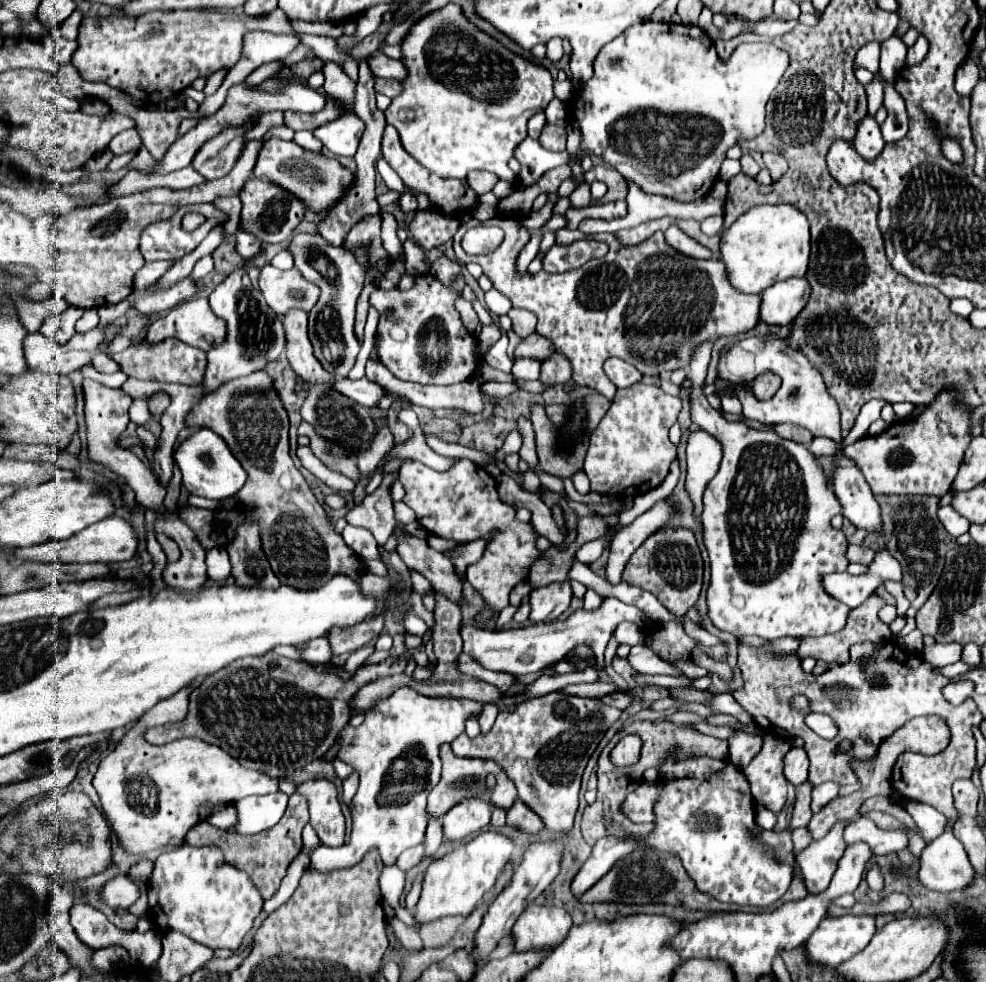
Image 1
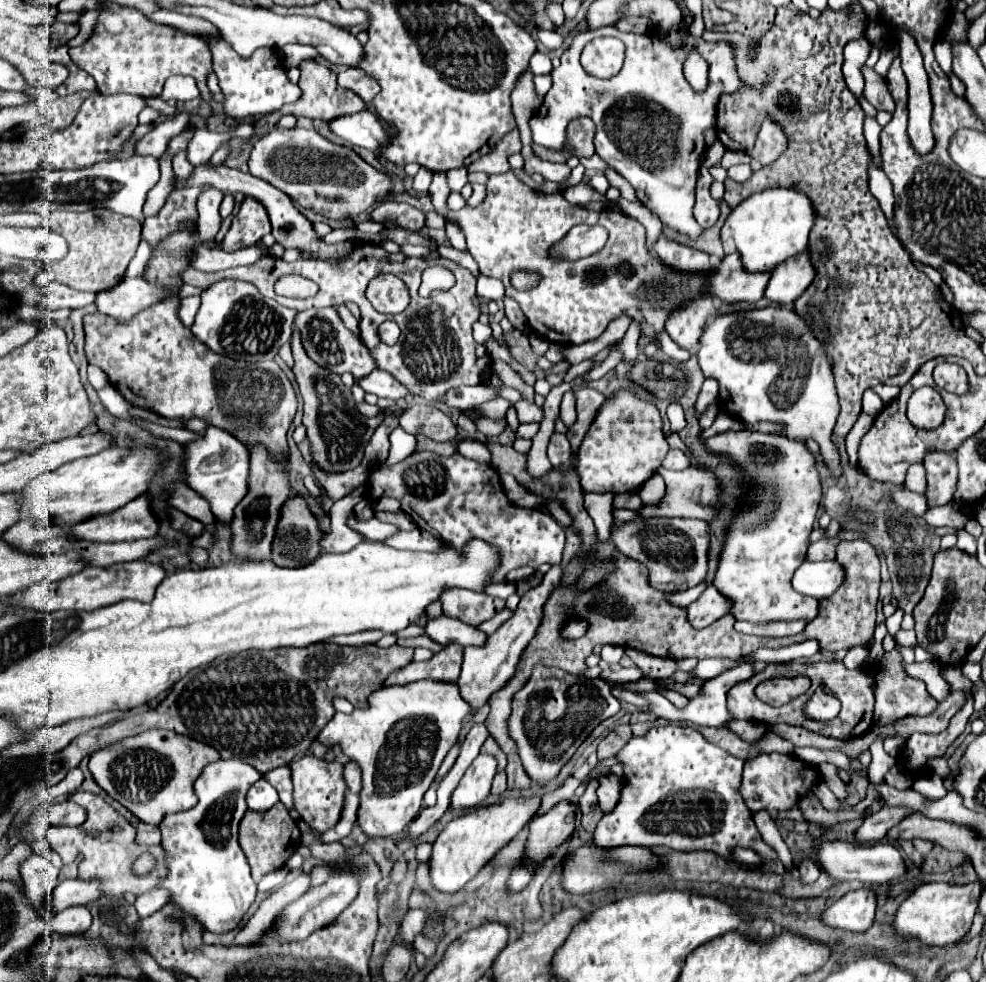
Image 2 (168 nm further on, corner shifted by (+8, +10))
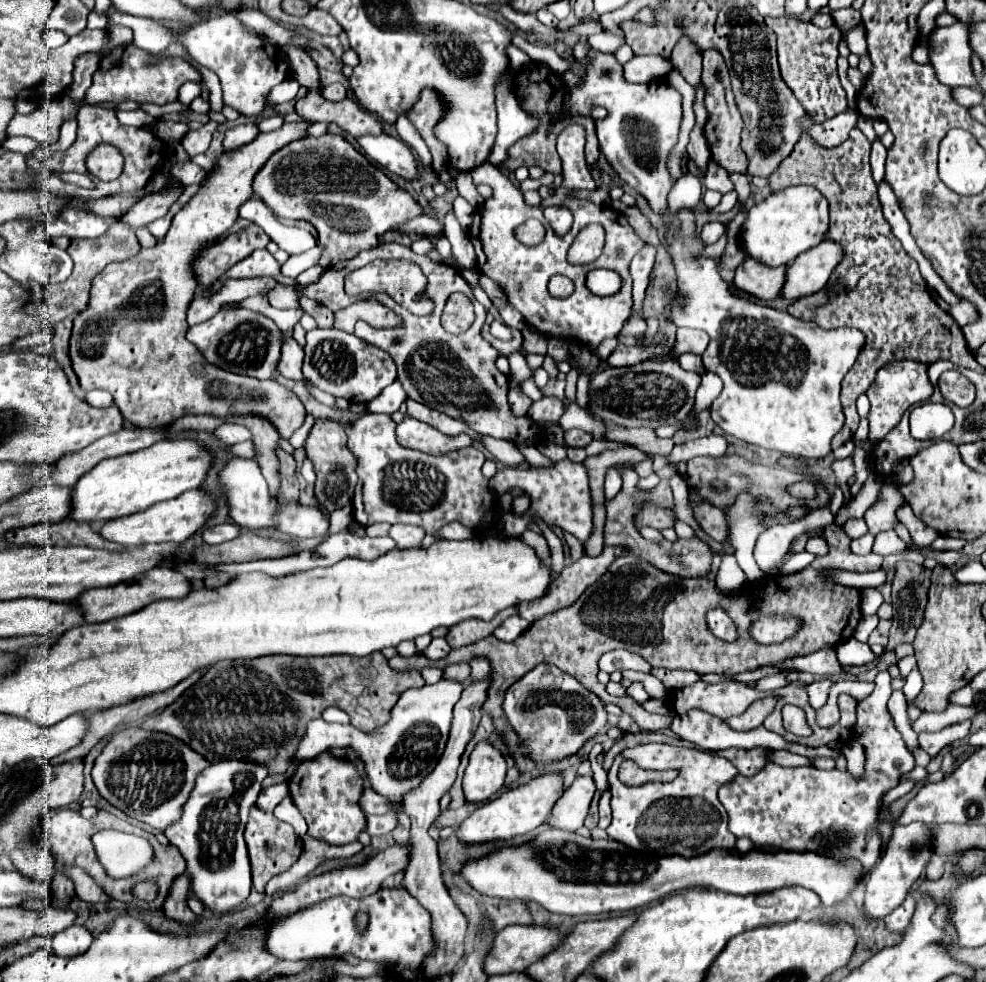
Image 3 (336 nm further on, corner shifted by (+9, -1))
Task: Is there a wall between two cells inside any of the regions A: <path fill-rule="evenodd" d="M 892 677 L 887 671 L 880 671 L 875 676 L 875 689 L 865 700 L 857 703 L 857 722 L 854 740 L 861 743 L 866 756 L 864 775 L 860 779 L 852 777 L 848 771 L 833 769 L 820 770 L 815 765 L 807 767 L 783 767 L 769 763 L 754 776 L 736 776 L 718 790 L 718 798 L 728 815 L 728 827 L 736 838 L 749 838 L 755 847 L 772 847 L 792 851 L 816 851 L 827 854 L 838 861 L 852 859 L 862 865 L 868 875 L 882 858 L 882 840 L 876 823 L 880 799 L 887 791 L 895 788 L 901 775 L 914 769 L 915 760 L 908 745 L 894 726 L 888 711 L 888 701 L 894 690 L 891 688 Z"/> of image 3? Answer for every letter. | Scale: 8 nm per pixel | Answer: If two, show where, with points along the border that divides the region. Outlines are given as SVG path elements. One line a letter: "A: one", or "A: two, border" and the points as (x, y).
A: one

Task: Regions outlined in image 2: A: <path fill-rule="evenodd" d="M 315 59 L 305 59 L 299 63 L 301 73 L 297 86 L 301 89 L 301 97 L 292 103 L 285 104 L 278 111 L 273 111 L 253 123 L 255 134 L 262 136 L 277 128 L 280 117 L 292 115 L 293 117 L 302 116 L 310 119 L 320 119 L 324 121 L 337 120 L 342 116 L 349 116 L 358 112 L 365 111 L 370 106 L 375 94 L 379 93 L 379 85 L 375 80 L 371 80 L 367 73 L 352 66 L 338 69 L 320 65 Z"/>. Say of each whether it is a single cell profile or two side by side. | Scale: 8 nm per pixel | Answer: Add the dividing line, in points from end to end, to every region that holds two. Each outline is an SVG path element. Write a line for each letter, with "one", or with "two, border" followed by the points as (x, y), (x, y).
A: two, border (337, 71), (336, 81), (340, 85), (353, 90), (368, 105)

